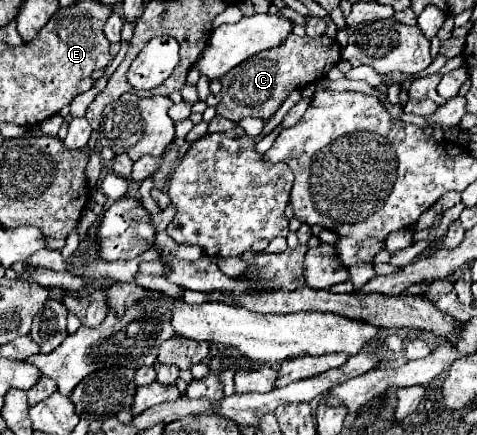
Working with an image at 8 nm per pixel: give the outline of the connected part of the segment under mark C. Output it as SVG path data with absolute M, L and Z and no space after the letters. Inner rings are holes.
M289 33L285 43L249 57L221 79L223 91L221 103L217 105L217 115L227 117L235 123L239 123L243 117L259 117L267 121L275 115L275 111L293 89L305 89L307 85L321 81L337 65L339 59L341 45L335 39L327 35L299 37L295 33Z

